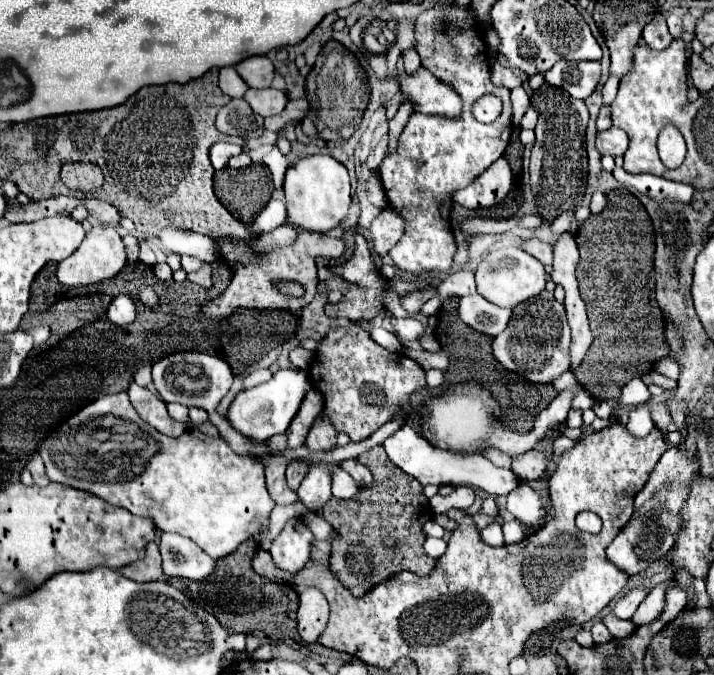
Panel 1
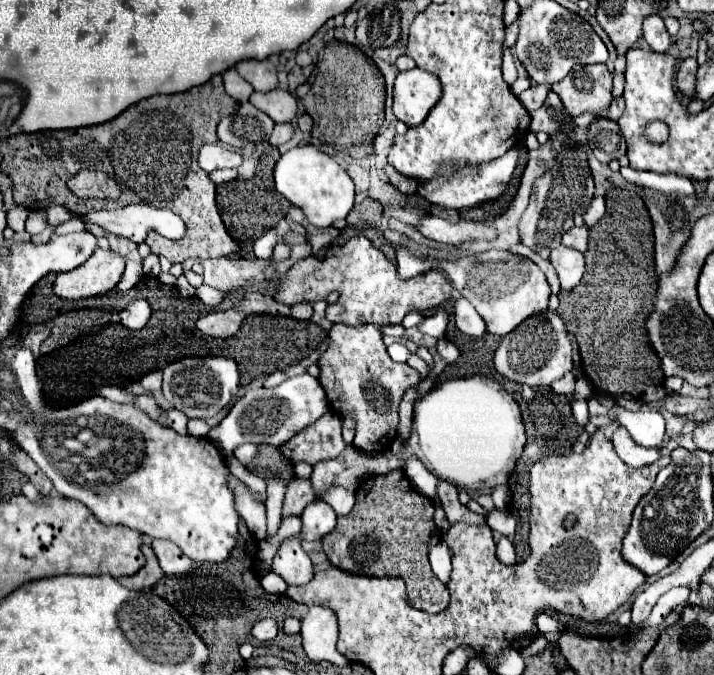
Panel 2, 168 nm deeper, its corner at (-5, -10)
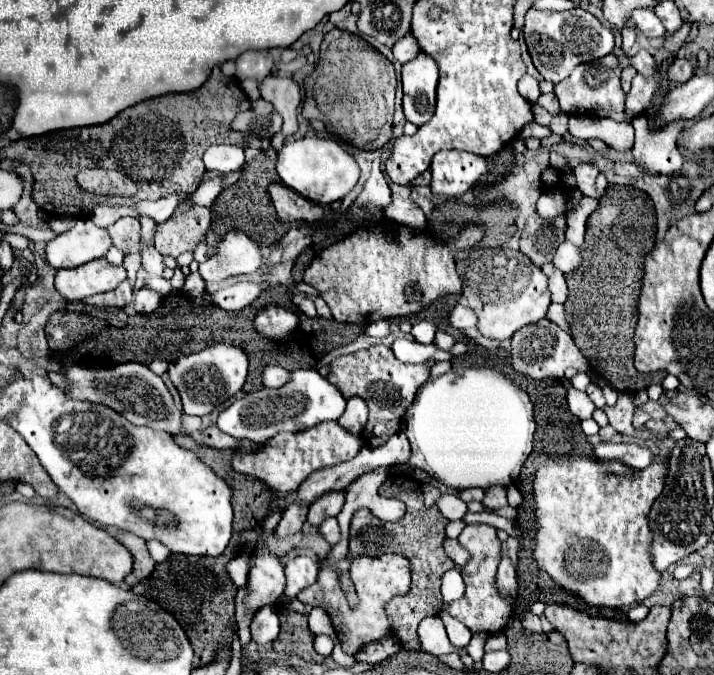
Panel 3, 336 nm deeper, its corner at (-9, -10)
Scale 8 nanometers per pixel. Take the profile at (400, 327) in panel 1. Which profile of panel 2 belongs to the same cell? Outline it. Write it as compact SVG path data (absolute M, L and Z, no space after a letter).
M354 236L342 246L330 246L324 260L304 258L296 262L284 276L272 276L280 280L280 292L274 296L278 302L314 302L324 298L330 290L338 290L340 298L328 306L326 318L332 324L400 324L412 310L428 310L440 306L452 294L450 280L438 270L428 270L408 280L398 276L396 264L392 264L382 250L374 248L366 236Z

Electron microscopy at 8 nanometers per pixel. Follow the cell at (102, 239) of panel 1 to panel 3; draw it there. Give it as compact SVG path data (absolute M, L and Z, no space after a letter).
M100 258L72 270L58 270L56 290L66 300L84 300L88 296L114 290L124 278L124 266L112 266L106 258Z

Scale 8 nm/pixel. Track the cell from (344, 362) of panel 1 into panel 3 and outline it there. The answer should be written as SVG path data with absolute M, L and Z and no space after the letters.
M376 344L366 350L340 356L332 360L328 366L330 366L328 380L342 392L342 396L346 400L352 396L360 396L370 408L370 418L366 428L366 446L382 446L392 434L400 430L402 416L412 404L416 390L428 380L428 370L432 362L404 364L394 358L388 346Z

